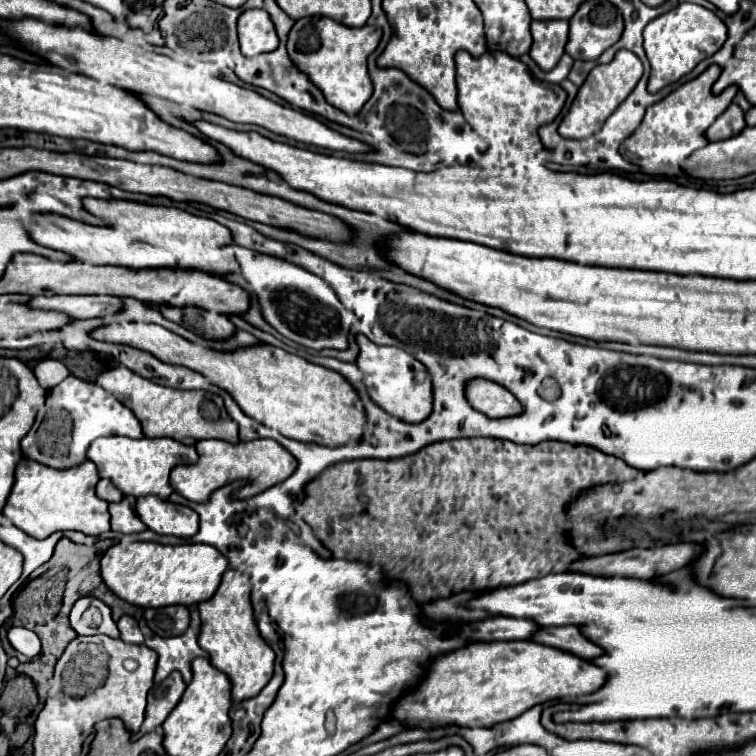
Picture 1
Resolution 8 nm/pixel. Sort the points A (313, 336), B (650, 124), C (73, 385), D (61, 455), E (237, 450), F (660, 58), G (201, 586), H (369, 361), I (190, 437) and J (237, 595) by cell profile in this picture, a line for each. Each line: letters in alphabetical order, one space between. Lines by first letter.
A
B
C D
E
F
G
H
I
J

